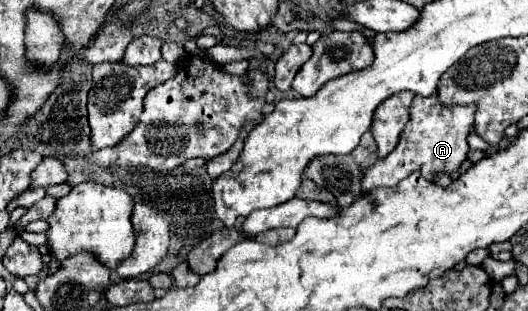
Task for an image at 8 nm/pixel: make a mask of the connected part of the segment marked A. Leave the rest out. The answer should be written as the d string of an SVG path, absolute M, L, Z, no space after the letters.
M437 94L415 96L411 104L409 122L401 134L397 148L383 160L377 160L363 176L363 192L369 192L377 186L393 186L407 178L411 172L419 170L425 178L433 180L435 172L455 172L465 160L469 146L467 136L473 126L475 106L443 106Z

